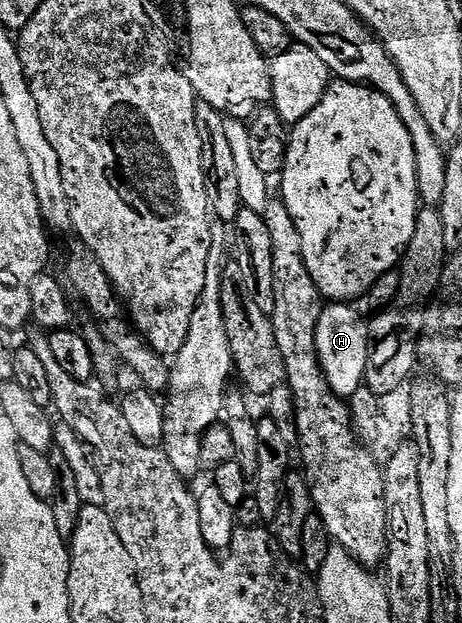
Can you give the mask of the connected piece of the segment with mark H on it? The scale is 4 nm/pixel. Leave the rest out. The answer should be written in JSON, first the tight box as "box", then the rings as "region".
{"box":[314,302,369,400],"region":[[[330,302],[319,309],[314,325],[318,363],[326,383],[338,398],[348,400],[364,384],[369,350],[369,327],[357,309],[346,302]]]}

